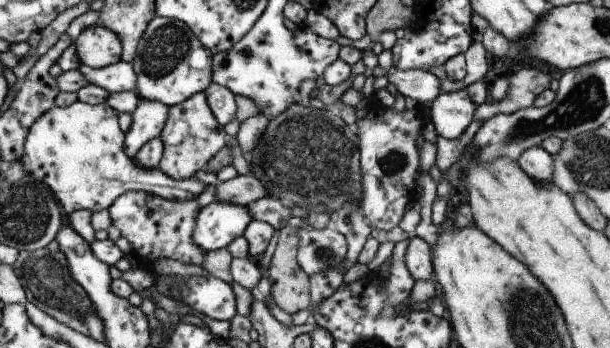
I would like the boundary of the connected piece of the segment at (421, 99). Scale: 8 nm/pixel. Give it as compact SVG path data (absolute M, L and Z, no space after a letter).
M393 66L388 72L389 82L405 97L416 100L418 104L431 104L441 92L441 82L437 76L424 69L397 69Z

